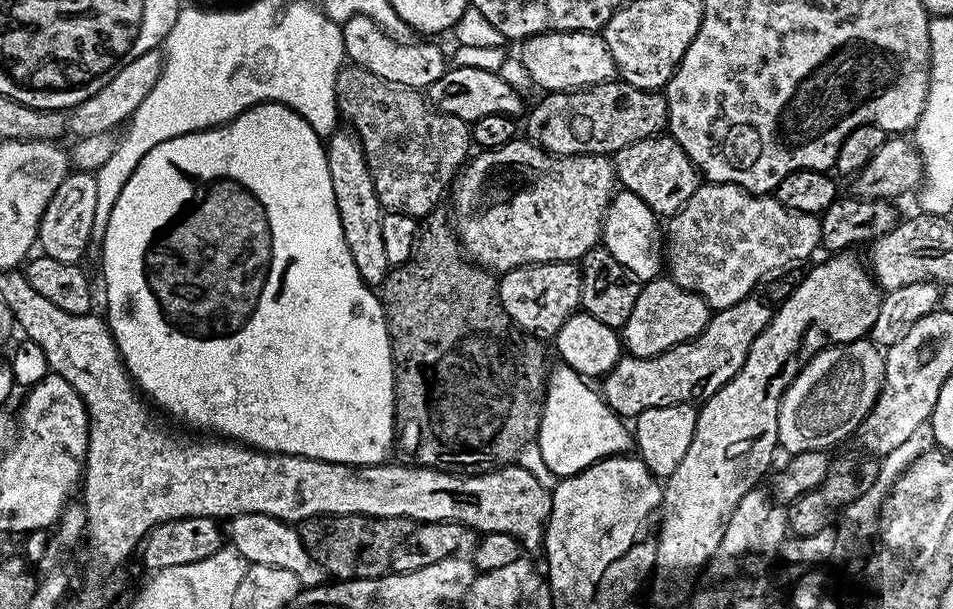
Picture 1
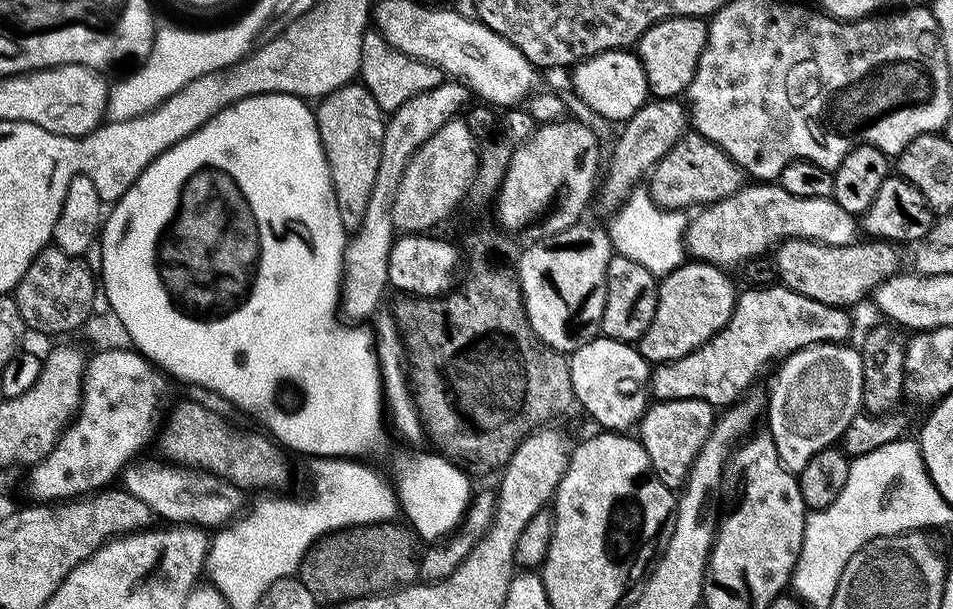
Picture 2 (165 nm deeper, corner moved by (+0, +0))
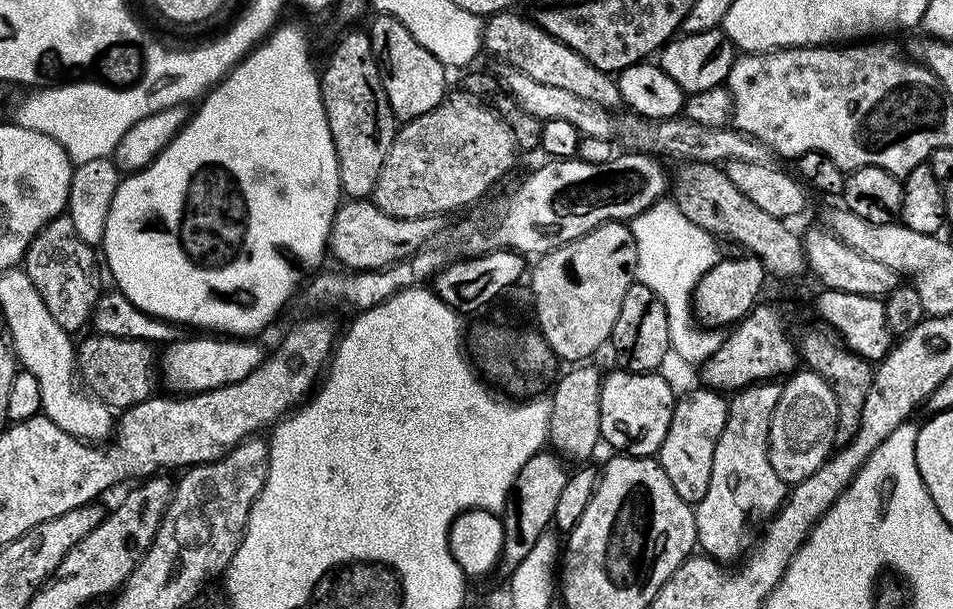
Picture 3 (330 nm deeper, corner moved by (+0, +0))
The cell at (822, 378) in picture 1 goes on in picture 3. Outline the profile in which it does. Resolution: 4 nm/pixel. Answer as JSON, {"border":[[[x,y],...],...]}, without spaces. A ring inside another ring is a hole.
{"border":[[[793,371],[783,381],[778,406],[774,406],[772,428],[768,432],[770,466],[774,466],[778,478],[782,478],[788,486],[798,485],[810,478],[810,474],[828,461],[836,444],[838,402],[834,398],[834,390],[830,390],[828,383],[817,372],[800,371]]]}

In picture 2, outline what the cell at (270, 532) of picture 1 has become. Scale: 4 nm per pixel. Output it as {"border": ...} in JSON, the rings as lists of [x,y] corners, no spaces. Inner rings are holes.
{"border":[[[163,459],[140,460],[128,464],[122,472],[124,491],[142,498],[150,506],[153,517],[164,522],[178,524],[195,524],[205,530],[216,530],[229,522],[235,521],[245,511],[245,493],[230,480],[224,480],[213,472],[198,468],[181,466]]]}

